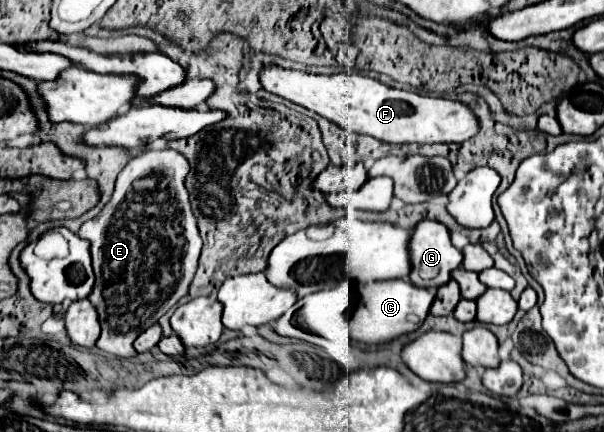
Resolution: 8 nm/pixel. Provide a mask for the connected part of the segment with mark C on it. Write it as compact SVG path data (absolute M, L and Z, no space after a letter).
M403 279L365 283L359 287L359 303L351 315L351 339L365 345L379 345L417 331L429 313L433 297L433 291L415 287Z

